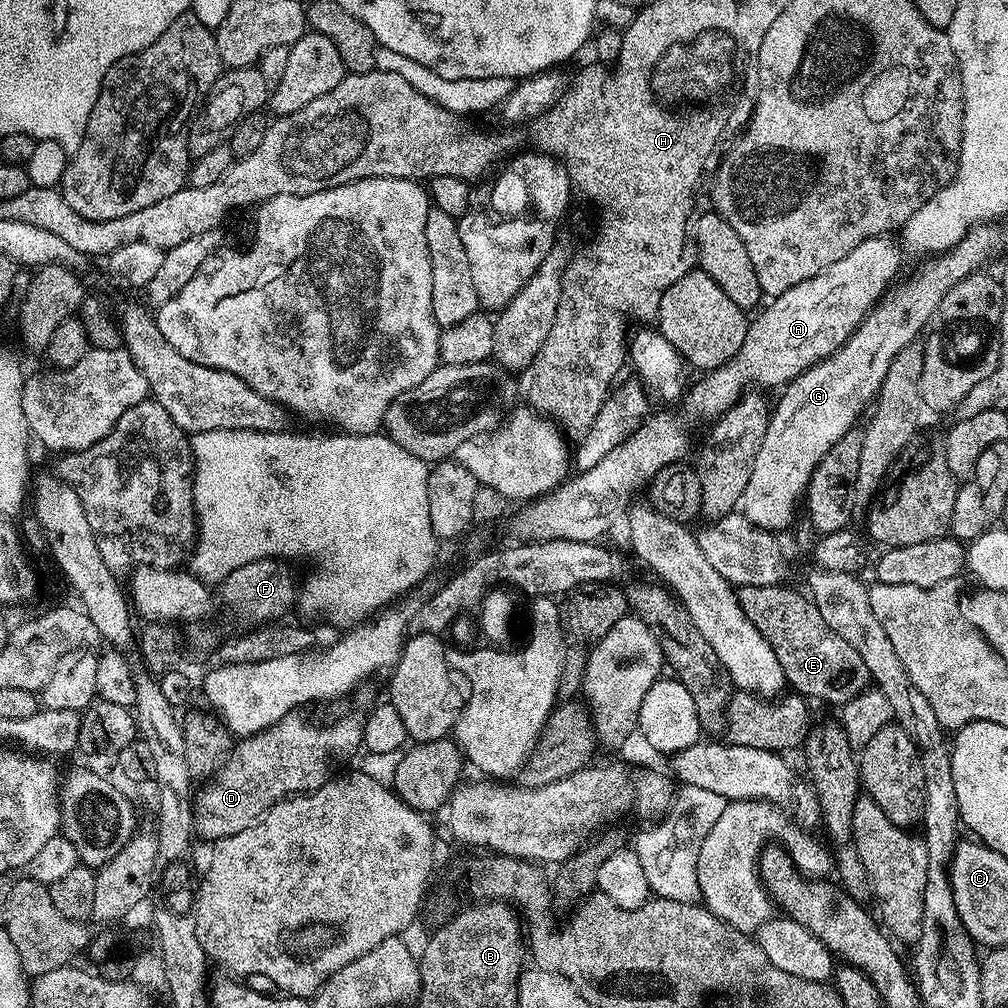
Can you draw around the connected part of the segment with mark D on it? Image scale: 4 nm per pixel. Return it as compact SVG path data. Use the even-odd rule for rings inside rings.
M299 711L288 712L276 724L271 724L265 732L255 732L252 736L245 736L232 749L232 755L224 761L224 767L217 770L215 776L207 781L204 789L199 789L195 797L195 831L200 832L215 842L226 838L230 834L238 834L238 830L246 830L270 806L279 800L286 800L289 796L301 792L318 790L333 775L332 764L352 756L362 748L364 743L365 721L356 716L340 716L329 724L315 724L308 716L300 716Z

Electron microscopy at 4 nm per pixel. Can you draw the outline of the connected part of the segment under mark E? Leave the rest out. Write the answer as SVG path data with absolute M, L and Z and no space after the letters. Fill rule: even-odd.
M783 583L770 586L746 586L737 591L736 597L746 618L750 618L754 626L758 626L760 633L770 642L774 654L778 654L778 662L784 671L785 681L791 687L793 684L796 687L793 689L805 698L817 696L828 704L843 706L847 700L862 694L870 687L866 662L862 662L862 654L858 654L858 650L854 650L854 646L846 642L846 638L842 638L834 630L830 630L830 626L826 626L826 621L822 618L822 614L818 614L818 606L813 600L803 591L795 592L792 588L784 587L788 586Z

